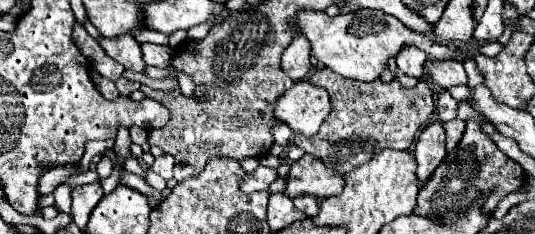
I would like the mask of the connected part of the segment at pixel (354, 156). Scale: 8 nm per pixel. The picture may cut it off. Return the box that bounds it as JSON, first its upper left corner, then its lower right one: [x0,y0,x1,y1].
[294,69,434,175]

